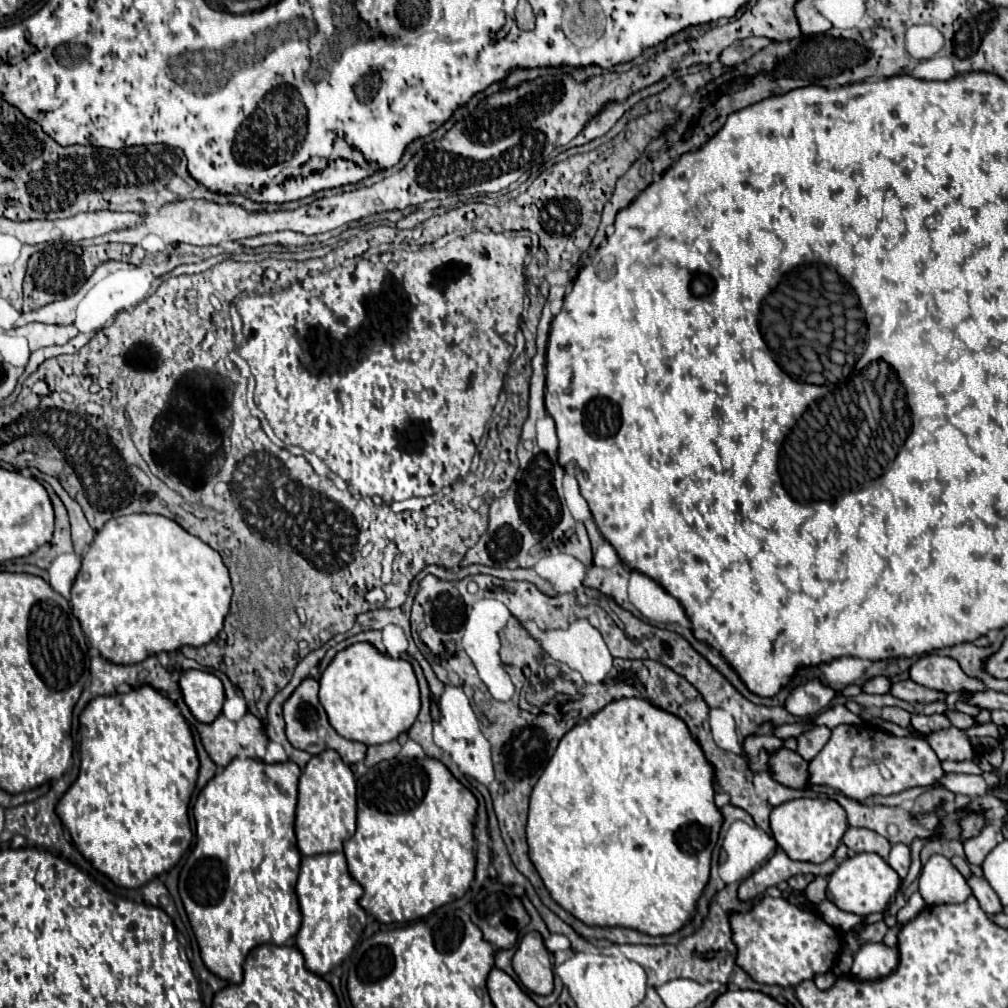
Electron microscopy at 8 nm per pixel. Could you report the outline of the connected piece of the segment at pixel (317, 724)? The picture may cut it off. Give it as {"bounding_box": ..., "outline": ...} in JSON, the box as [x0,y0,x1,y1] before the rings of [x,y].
{"bounding_box":[283,678,367,764],"outline":[[[305,678],[299,688],[291,694],[291,698],[285,702],[283,706],[283,716],[285,716],[285,732],[287,732],[287,738],[289,742],[299,748],[299,750],[305,750],[309,754],[321,754],[323,750],[335,750],[343,760],[345,764],[357,764],[357,762],[363,762],[365,760],[365,754],[367,754],[367,746],[365,744],[359,744],[359,742],[351,742],[351,740],[345,740],[343,736],[339,736],[329,720],[327,720],[327,714],[323,710],[323,706],[319,704],[319,698],[317,698],[317,690],[319,690],[319,682],[313,680],[313,678]]]}

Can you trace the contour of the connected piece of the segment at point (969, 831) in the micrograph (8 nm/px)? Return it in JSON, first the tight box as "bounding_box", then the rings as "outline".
{"bounding_box":[961,814,985,840],"outline":[[[969,814],[969,816],[965,816],[961,820],[961,828],[963,828],[961,840],[967,840],[971,836],[977,836],[983,826],[985,826],[985,818],[981,814]]]}

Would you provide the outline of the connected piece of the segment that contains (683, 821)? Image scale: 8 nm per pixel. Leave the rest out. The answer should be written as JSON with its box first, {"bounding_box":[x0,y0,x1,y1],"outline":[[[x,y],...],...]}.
{"bounding_box":[527,698,723,936],"outline":[[[621,698],[607,704],[597,714],[589,716],[575,728],[571,728],[559,742],[553,758],[549,760],[545,772],[531,792],[529,802],[529,820],[527,820],[527,844],[529,858],[537,868],[539,876],[545,882],[551,898],[571,912],[575,918],[585,922],[587,926],[623,926],[645,932],[649,936],[663,936],[677,932],[683,924],[687,924],[695,914],[695,904],[709,880],[709,864],[711,852],[719,836],[719,828],[723,822],[721,812],[713,802],[713,766],[705,760],[701,746],[693,740],[691,732],[685,728],[685,722],[677,716],[649,704],[641,698]]]}

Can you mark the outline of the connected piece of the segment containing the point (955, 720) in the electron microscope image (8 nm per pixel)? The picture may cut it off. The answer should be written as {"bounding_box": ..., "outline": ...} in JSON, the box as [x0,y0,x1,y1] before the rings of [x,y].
{"bounding_box":[943,708,975,728],"outline":[[[947,708],[943,714],[945,714],[945,716],[949,718],[949,722],[951,722],[953,726],[957,726],[957,728],[969,728],[969,726],[975,726],[973,718],[971,718],[971,716],[967,716],[967,714],[961,714],[961,712],[953,712],[951,708]]]}

